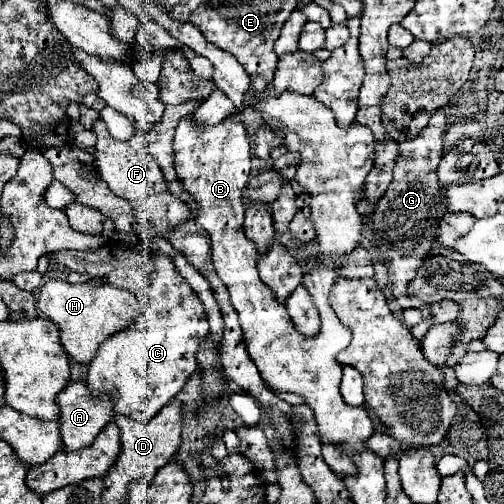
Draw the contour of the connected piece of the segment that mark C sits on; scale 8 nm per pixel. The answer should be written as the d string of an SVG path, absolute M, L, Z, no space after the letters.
M105 243L93 251L55 251L49 253L61 267L91 275L113 287L123 287L133 293L141 305L141 317L125 331L119 331L109 341L101 343L95 359L89 363L87 385L93 395L109 395L113 415L125 415L139 423L149 423L187 383L197 369L197 347L209 333L203 303L195 293L185 295L185 279L167 255L143 257L137 251L121 249Z

